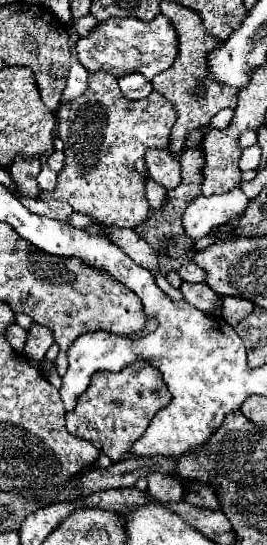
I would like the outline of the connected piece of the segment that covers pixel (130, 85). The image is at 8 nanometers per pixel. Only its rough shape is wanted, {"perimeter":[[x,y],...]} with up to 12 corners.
{"perimeter":[[140,73],[120,77],[126,99],[144,99],[152,91]]}

